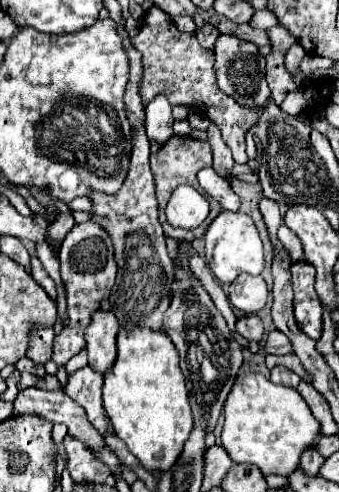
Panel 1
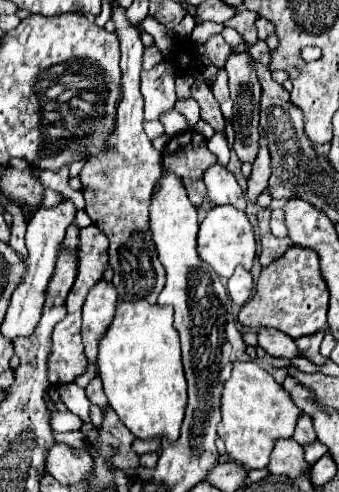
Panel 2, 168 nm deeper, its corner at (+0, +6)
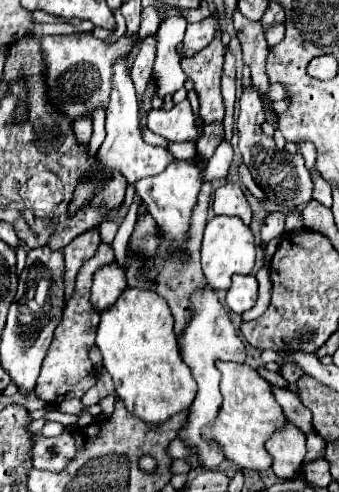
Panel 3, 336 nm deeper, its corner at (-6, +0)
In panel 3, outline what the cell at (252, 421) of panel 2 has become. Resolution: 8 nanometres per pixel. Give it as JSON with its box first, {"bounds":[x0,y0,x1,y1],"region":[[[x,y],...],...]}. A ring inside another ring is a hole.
{"bounds":[204,360,288,472],"region":[[[218,360],[216,366],[222,372],[220,392],[224,396],[224,402],[222,402],[216,422],[208,430],[204,430],[204,434],[220,442],[220,446],[224,446],[226,458],[232,460],[236,466],[240,466],[242,470],[252,470],[252,472],[268,470],[272,466],[272,456],[264,448],[264,442],[288,422],[288,418],[284,416],[284,410],[274,400],[272,384],[264,380],[248,364]]]}

